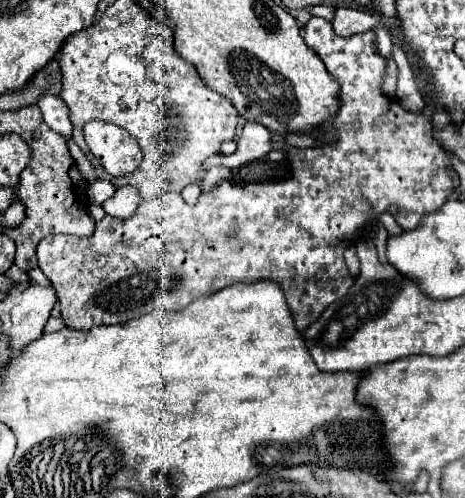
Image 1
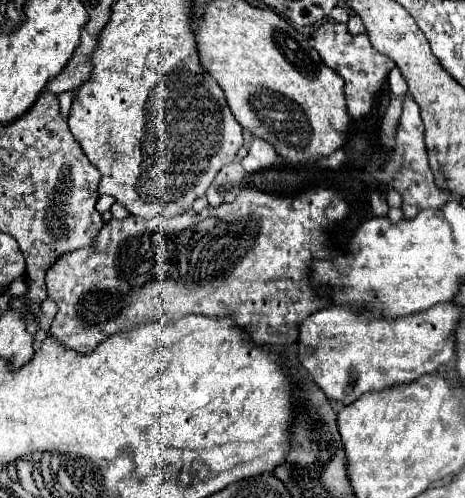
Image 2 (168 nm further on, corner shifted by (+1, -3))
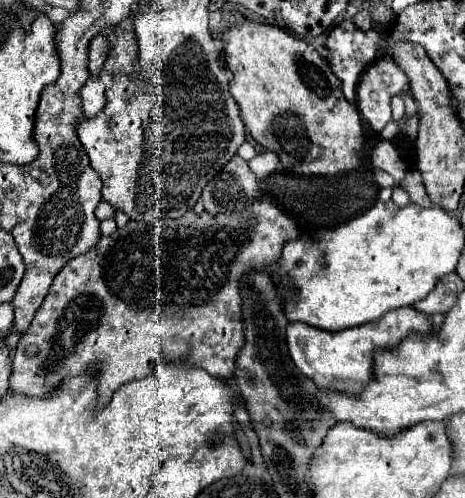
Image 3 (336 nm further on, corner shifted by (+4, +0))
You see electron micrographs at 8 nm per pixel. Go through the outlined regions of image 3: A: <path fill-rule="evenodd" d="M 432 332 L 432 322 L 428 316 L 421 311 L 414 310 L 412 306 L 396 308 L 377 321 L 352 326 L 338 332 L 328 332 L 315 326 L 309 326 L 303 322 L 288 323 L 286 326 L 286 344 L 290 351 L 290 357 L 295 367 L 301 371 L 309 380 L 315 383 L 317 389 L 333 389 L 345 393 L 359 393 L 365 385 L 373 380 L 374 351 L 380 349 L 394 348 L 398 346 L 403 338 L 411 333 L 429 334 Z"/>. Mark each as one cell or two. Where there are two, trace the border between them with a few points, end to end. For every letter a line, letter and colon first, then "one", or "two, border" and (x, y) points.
A: one

